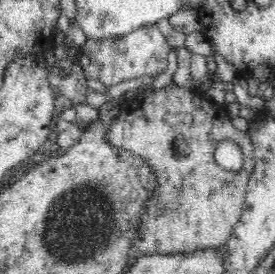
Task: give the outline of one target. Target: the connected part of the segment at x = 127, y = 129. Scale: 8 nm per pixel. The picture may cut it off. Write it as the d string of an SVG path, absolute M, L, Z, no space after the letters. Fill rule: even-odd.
M180 86L146 93L144 104L141 106L138 106L138 98L130 104L132 104L130 114L128 114L128 108L124 108L120 120L108 125L107 133L104 135L106 135L107 143L141 157L144 163L154 170L153 173L158 180L156 192L148 200L146 214L142 216L142 228L140 232L137 232L132 252L138 250L147 255L173 255L224 248L234 225L242 216L249 177L254 173L254 168L250 168L250 161L246 160L245 152L243 153L244 170L229 173L217 166L213 154L217 145L221 141L229 140L232 134L236 136L242 134L232 125L230 121L232 118L228 115L225 105L216 105L206 95Z

